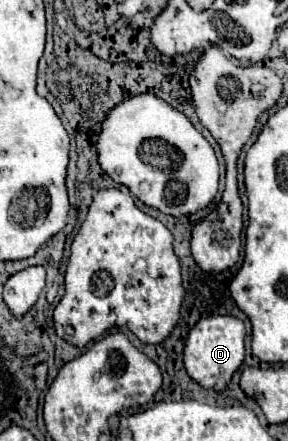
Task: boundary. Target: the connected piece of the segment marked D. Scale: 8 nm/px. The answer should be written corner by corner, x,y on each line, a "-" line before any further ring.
209,316
199,320
185,342
185,370
203,388
229,384
245,360
245,324
235,316

